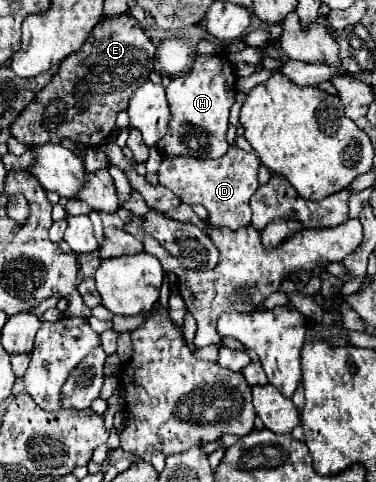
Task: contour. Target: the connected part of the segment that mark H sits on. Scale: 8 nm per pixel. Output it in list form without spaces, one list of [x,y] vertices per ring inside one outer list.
[[[199,55],[191,67],[189,73],[181,75],[181,77],[173,77],[171,83],[167,85],[167,101],[171,105],[171,123],[167,127],[167,135],[163,139],[159,139],[159,143],[155,145],[163,155],[189,155],[195,159],[219,159],[227,153],[229,145],[227,145],[227,127],[229,127],[229,107],[235,101],[235,67],[219,57],[219,55]]]

